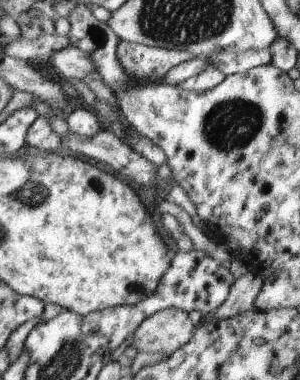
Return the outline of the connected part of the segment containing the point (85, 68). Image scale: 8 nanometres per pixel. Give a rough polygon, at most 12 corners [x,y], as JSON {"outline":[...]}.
{"outline":[[70,44],[54,51],[50,67],[66,79],[96,71],[90,57]]}

